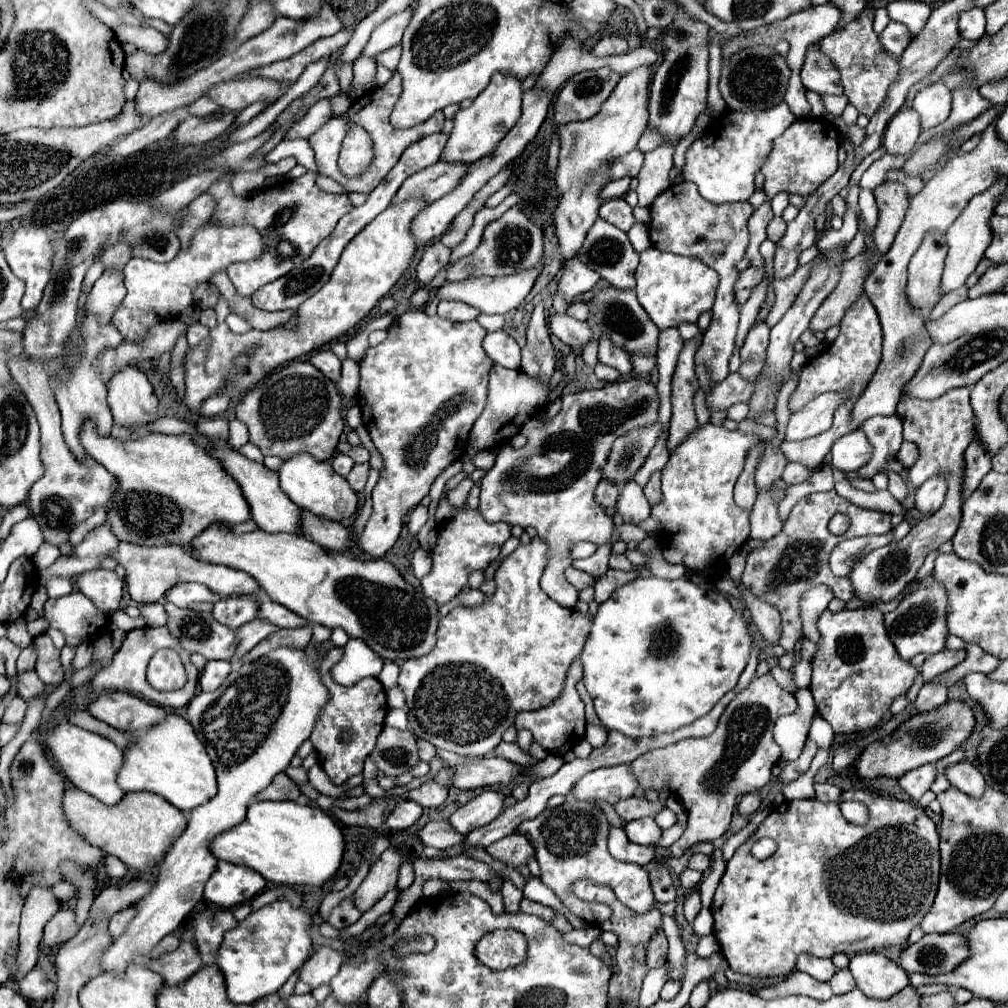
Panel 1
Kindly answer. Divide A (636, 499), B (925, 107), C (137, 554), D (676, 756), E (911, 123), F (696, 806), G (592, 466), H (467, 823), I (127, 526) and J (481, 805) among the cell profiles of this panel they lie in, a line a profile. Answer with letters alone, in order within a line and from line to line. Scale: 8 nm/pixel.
A
B
C
D F
E
G
H J
I

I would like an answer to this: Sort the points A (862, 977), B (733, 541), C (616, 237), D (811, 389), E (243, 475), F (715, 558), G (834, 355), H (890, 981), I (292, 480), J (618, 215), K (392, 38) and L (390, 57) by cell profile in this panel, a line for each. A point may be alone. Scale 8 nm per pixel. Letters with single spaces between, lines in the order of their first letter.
A H
B F
C
D G
E
I
J
K
L

